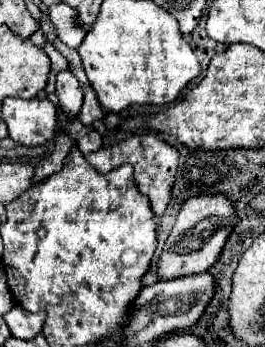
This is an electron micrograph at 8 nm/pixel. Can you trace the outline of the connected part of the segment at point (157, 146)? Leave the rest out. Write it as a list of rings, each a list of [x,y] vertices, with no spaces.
[[[151,133],[145,135],[131,135],[128,138],[118,141],[117,145],[107,147],[107,149],[99,149],[97,153],[89,153],[85,155],[85,159],[91,163],[99,173],[109,173],[111,169],[129,163],[135,169],[135,181],[137,187],[143,195],[149,197],[151,201],[151,209],[155,211],[155,215],[163,215],[169,195],[171,195],[171,185],[173,185],[173,177],[177,173],[177,149],[171,147],[169,143],[165,143],[159,136]]]

